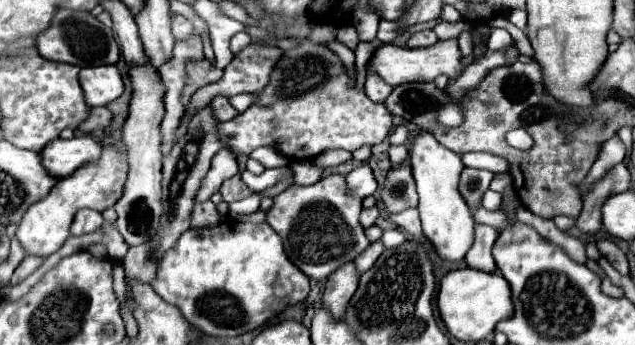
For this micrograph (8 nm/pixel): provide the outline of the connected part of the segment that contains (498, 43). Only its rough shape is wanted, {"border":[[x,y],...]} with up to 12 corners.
{"border":[[493,29],[489,49],[507,49],[511,35],[505,29]]}

